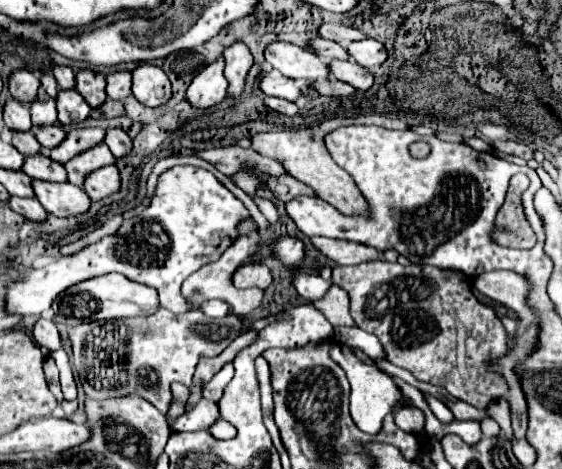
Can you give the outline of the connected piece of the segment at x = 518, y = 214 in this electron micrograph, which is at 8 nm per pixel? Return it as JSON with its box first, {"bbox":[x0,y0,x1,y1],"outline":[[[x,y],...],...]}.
{"bbox":[493,174,535,248],"outline":[[[515,174],[511,178],[505,204],[497,214],[497,226],[503,230],[495,230],[493,240],[501,246],[521,246],[533,248],[535,246],[535,232],[523,214],[521,194],[527,190],[529,178],[525,174]]]}

